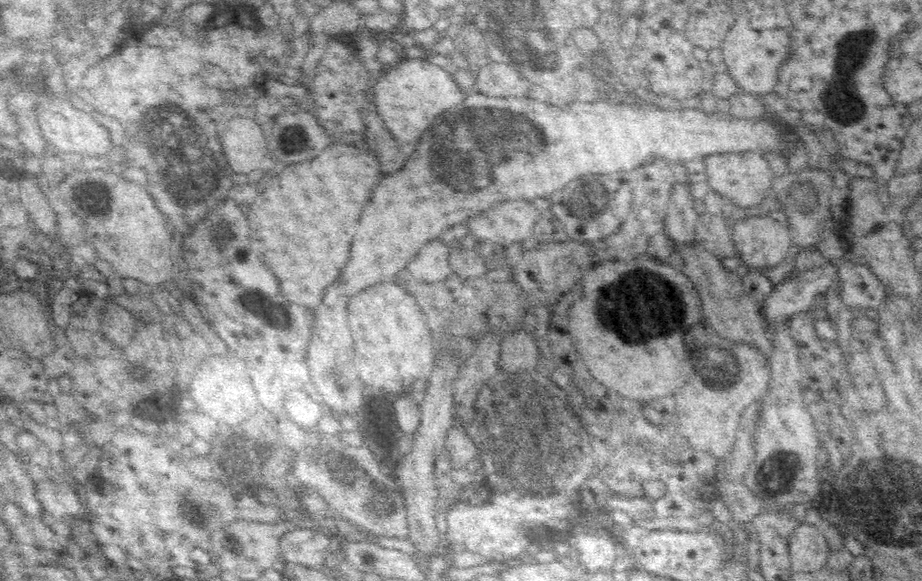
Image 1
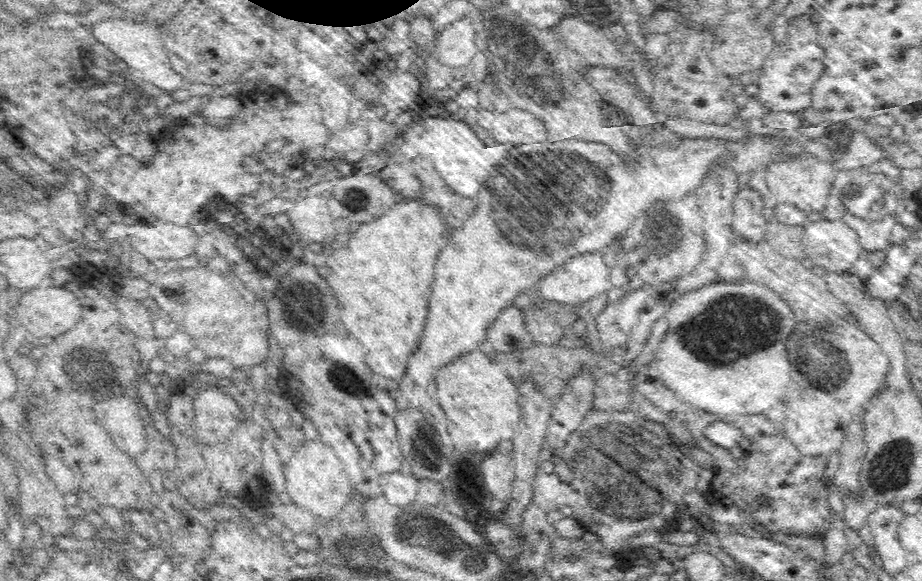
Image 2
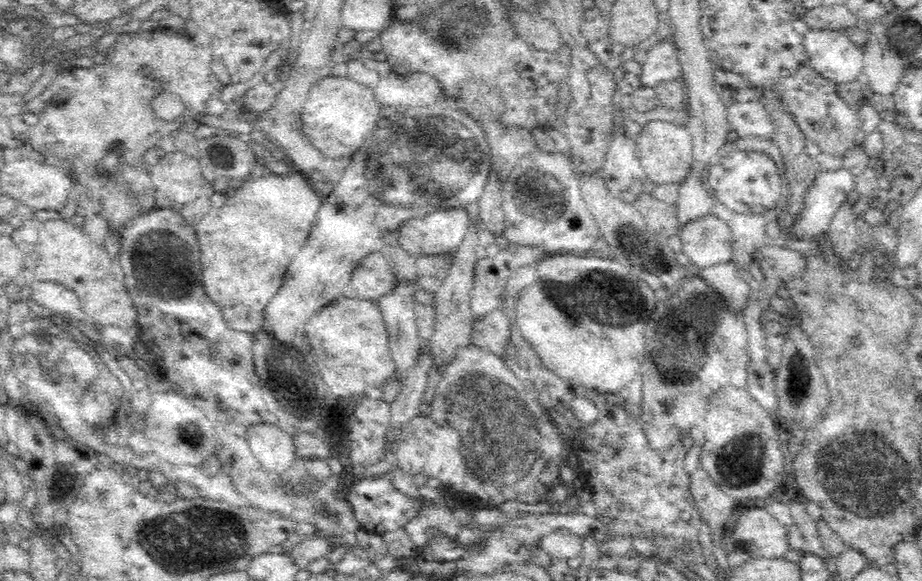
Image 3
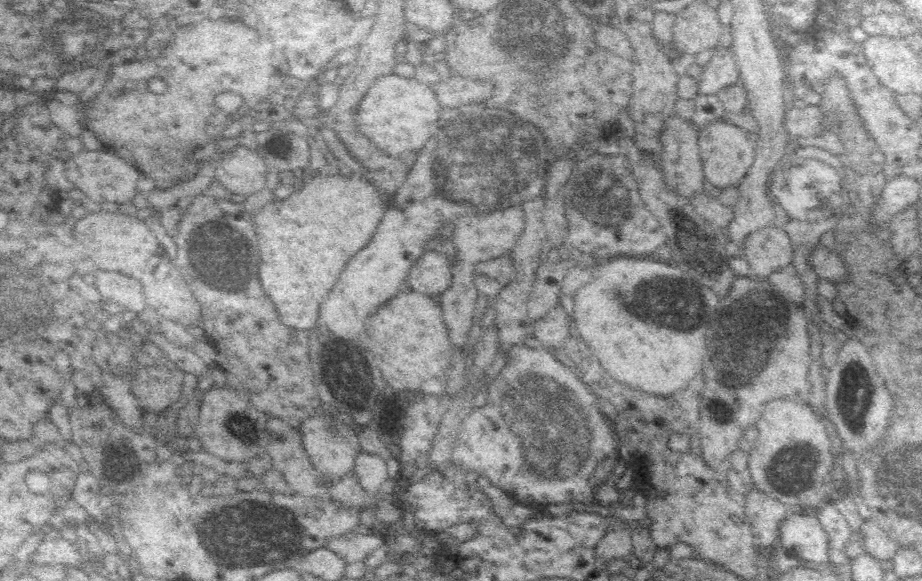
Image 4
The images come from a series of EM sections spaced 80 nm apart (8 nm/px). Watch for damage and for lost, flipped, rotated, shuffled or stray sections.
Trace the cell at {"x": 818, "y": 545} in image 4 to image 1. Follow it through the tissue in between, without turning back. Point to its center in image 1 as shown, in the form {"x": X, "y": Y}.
{"x": 808, "y": 549}

